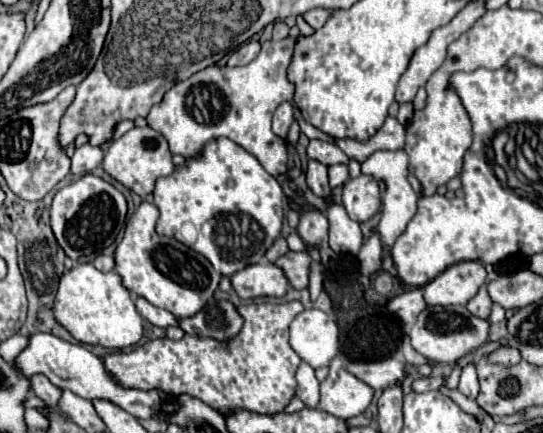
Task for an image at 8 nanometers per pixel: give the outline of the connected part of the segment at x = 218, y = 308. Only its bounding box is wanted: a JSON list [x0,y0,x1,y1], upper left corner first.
[180,300,244,342]

